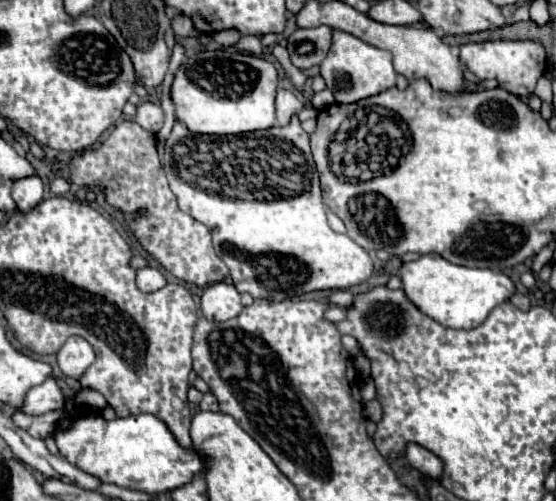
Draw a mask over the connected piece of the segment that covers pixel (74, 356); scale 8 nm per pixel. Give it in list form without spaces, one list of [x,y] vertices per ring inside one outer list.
[[[70,337],[58,351],[58,367],[64,375],[80,379],[88,365],[94,363],[94,349],[82,337]]]

